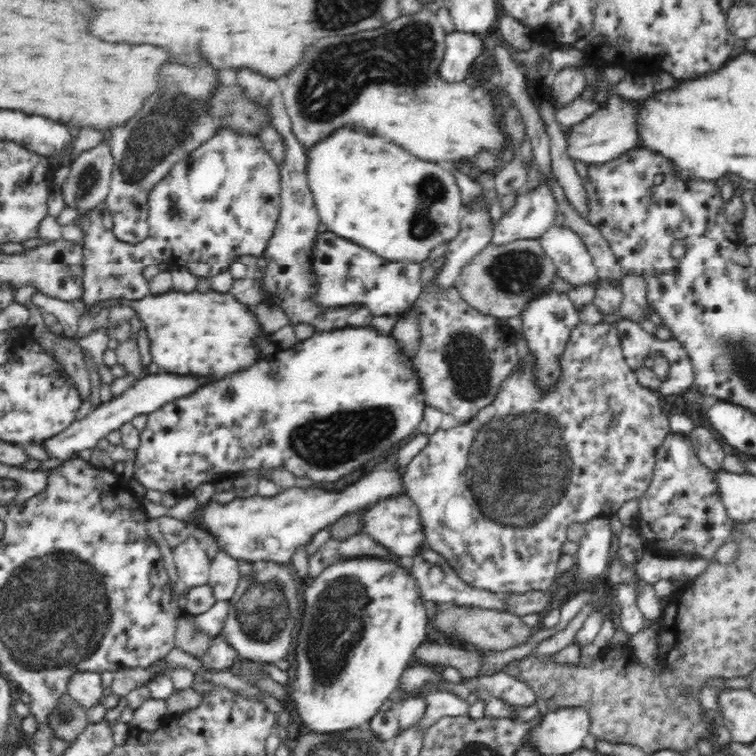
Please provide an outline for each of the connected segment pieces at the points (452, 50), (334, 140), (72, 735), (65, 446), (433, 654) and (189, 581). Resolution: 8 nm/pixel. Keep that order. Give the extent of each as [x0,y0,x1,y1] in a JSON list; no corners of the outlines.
[[436,32,483,85],[305,128,463,261],[45,691,88,741],[43,370,208,460],[413,643,481,679],[172,536,211,589]]

